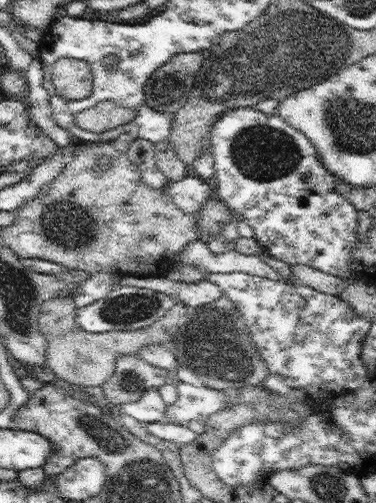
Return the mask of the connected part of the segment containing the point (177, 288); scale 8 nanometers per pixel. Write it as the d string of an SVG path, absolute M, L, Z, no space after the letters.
M113 275L114 286L127 285L145 287L155 292L162 292L177 301L186 304L188 310L193 307L200 307L219 300L222 290L217 284L207 279L201 279L194 283L185 283L173 280L169 275L135 276L135 275Z

